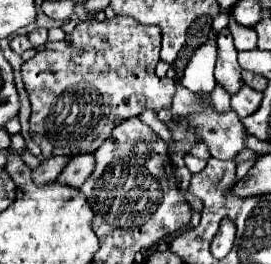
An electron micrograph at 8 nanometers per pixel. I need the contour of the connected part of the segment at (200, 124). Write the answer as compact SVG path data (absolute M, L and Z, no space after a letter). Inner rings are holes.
M207 103L203 113L191 117L191 127L195 127L195 135L203 139L215 159L235 161L235 157L245 149L247 131L239 117L235 117L235 111L219 113L211 103Z

